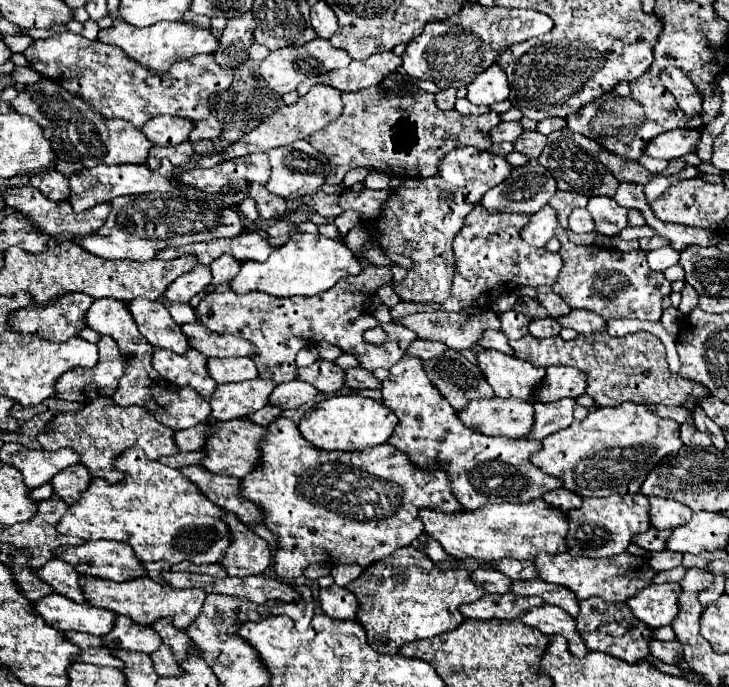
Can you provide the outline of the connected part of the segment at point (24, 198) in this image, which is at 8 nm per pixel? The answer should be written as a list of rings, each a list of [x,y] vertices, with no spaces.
[[[8,187],[4,191],[4,203],[6,203],[6,207],[14,209],[22,217],[28,217],[28,221],[32,221],[36,225],[36,229],[42,229],[42,233],[52,237],[52,239],[56,235],[68,235],[68,233],[72,233],[72,235],[94,233],[94,231],[98,231],[104,225],[108,213],[110,213],[110,205],[108,203],[100,203],[100,205],[94,205],[94,207],[82,211],[82,213],[74,213],[68,201],[50,201],[50,199],[46,199],[42,193],[38,193],[32,187],[20,187],[20,189]]]

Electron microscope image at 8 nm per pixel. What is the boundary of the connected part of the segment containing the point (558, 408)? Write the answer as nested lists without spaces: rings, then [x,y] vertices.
[[[560,399],[556,403],[534,403],[532,439],[542,441],[546,435],[566,429],[572,423],[574,399]]]

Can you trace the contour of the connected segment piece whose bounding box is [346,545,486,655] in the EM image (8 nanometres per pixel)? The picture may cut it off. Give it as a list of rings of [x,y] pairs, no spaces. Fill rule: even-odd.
[[[408,545],[396,549],[384,561],[368,565],[358,579],[346,585],[350,593],[356,595],[360,609],[356,621],[364,625],[368,645],[386,655],[396,655],[400,645],[430,639],[440,633],[456,629],[464,621],[458,607],[462,603],[472,603],[484,597],[484,589],[474,585],[468,571],[440,571],[424,551]]]

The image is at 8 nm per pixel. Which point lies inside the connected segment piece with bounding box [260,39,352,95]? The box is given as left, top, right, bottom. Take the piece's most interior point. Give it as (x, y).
(283, 69)

